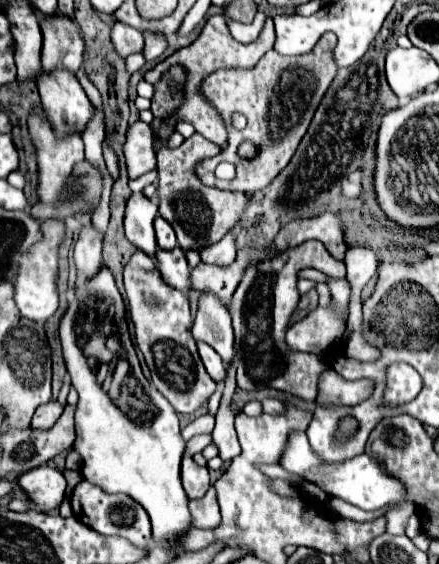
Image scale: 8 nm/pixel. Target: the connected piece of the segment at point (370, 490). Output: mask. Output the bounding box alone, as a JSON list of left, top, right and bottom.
[281,434,407,510]

